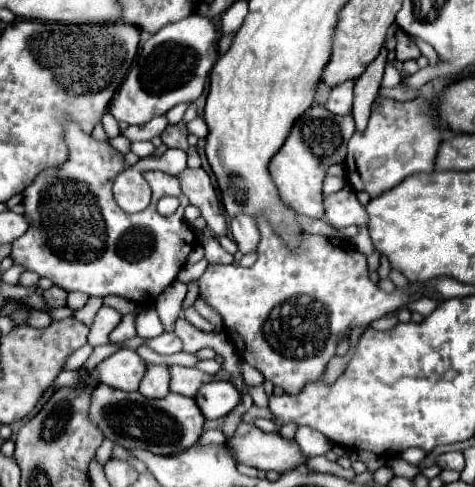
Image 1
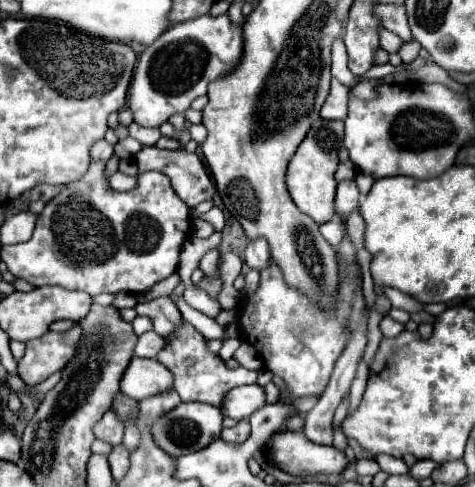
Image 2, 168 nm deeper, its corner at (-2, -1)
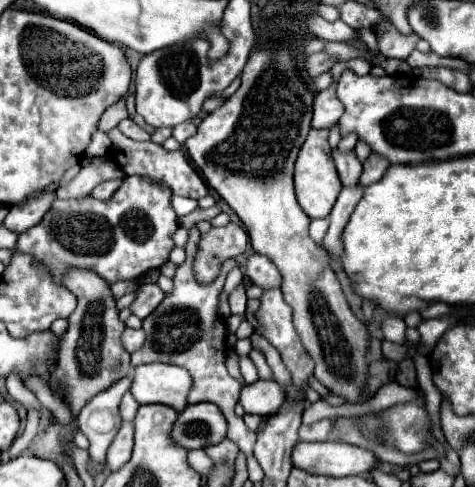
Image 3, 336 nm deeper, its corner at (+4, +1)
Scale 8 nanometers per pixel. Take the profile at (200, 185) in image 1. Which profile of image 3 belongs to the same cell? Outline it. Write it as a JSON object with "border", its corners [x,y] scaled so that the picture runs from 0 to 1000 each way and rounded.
{"border":[[[232,265],[223,273],[236,290],[236,322],[248,331],[248,339],[261,347],[265,359],[295,359],[307,363],[316,372],[328,376],[345,376],[362,388],[362,396],[383,400],[383,405],[400,405],[400,409],[421,409],[429,400],[438,400],[438,384],[434,376],[421,368],[421,359],[408,351],[408,343],[396,335],[396,326],[387,322],[387,314],[375,310],[349,310],[341,298],[328,298],[320,290],[278,290],[269,281],[261,281],[248,265]]]}

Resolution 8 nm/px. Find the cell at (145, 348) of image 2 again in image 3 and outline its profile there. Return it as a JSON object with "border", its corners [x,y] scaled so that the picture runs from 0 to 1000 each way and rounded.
{"border":[[[265,671],[265,680],[257,684],[257,708],[269,725],[282,725],[286,717],[295,717],[295,708],[303,708],[303,684],[299,676],[274,676]]]}

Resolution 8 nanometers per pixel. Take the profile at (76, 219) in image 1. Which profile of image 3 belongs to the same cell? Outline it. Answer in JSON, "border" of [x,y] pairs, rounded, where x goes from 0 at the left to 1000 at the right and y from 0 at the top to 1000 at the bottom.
{"border":[[[278,359],[261,368],[240,405],[227,413],[206,413],[198,405],[147,409],[147,413],[118,409],[109,417],[109,429],[93,441],[93,450],[76,466],[63,466],[59,474],[42,478],[34,515],[67,520],[80,536],[88,536],[101,548],[118,581],[126,577],[126,565],[143,544],[185,548],[202,556],[211,569],[223,569],[227,581],[240,581],[253,573],[291,573],[316,552],[333,552],[345,536],[354,536],[354,520],[366,507],[358,483],[375,470],[375,458],[371,458],[375,446],[358,421],[358,405],[362,405],[362,392],[349,380],[320,376],[316,368],[303,372],[295,361]]]}

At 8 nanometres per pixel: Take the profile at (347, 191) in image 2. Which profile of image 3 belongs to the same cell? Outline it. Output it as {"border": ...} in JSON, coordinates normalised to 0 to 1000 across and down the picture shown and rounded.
{"border":[[[699,306],[699,322],[703,322],[703,335],[707,335],[707,347],[716,355],[716,372],[724,384],[741,384],[754,376],[758,368],[758,355],[762,355],[762,335],[758,326],[749,322],[745,310],[733,310],[733,314],[720,314],[712,306]]]}

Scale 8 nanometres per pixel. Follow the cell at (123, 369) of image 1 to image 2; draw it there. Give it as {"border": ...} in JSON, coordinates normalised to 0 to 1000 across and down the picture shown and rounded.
{"border":[[[278,733],[253,778],[253,803],[286,823],[299,823],[307,811],[349,803],[349,795],[362,795],[358,762],[328,737]]]}

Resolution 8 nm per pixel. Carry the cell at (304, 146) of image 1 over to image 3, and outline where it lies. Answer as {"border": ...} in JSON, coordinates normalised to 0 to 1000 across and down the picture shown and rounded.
{"border":[[[653,265],[623,331],[623,351],[619,351],[619,380],[623,380],[623,405],[632,425],[653,450],[678,450],[691,446],[699,433],[716,392],[720,376],[712,363],[712,351],[703,343],[699,318],[695,318],[695,298],[691,298],[691,269],[686,265]]]}

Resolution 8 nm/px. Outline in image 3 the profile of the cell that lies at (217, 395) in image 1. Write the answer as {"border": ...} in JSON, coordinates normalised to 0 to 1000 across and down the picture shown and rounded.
{"border":[[[543,778],[531,791],[518,791],[505,807],[505,828],[518,848],[539,852],[573,852],[581,848],[602,819],[598,795],[581,782],[552,782]]]}

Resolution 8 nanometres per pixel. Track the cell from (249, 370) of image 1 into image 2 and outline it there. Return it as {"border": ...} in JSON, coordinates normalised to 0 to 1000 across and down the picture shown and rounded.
{"border":[[[509,704],[509,708],[497,717],[497,725],[493,725],[488,737],[497,737],[501,749],[509,749],[509,754],[518,754],[518,758],[526,758],[526,762],[539,762],[539,766],[547,766],[547,762],[556,758],[552,733],[543,729],[543,721],[535,721],[535,713],[531,713],[526,704]]]}

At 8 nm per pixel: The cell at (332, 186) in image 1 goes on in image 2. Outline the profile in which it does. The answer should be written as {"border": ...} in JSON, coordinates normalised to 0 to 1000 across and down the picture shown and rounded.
{"border":[[[741,331],[716,335],[712,351],[707,351],[707,372],[724,372],[724,368],[745,368],[749,363],[749,343]]]}

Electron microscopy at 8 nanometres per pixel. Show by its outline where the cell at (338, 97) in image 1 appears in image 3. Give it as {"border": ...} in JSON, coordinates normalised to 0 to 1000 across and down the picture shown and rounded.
{"border":[[[695,175],[686,187],[661,195],[661,228],[657,228],[657,261],[661,265],[691,265],[703,257],[724,232],[707,199],[707,175]]]}

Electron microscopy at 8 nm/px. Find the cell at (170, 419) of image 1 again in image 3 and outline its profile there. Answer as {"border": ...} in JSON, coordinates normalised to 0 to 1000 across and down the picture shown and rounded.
{"border":[[[451,828],[396,832],[362,885],[362,901],[387,922],[429,922],[476,897],[480,869]]]}

